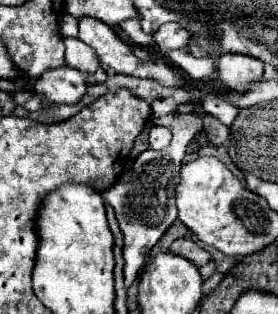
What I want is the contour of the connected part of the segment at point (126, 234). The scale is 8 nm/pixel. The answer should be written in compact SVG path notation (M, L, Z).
M167 114L161 118L151 118L145 128L164 126L173 132L173 140L163 150L145 150L133 162L133 174L129 182L115 182L115 186L103 192L103 200L109 202L115 210L119 228L123 232L123 276L125 288L129 288L139 274L139 268L145 264L145 256L165 234L165 230L177 220L177 208L173 202L173 186L177 186L177 174L181 170L181 160L187 154L187 144L203 128L203 120L197 114Z

